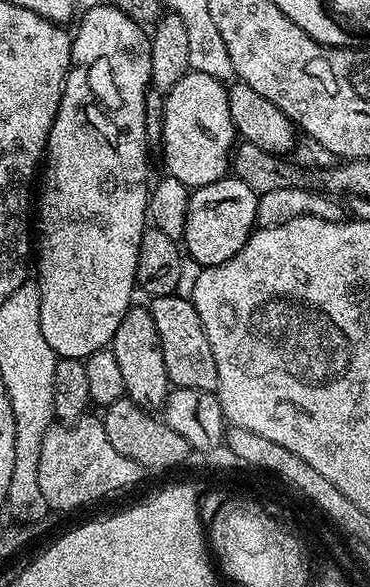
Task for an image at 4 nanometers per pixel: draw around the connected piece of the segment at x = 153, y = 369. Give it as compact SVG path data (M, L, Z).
M132 306L127 309L125 318L121 318L121 326L117 326L117 334L113 334L109 350L117 358L126 399L140 404L145 410L162 409L167 400L169 381L165 358L161 354L161 337L157 334L150 307Z

